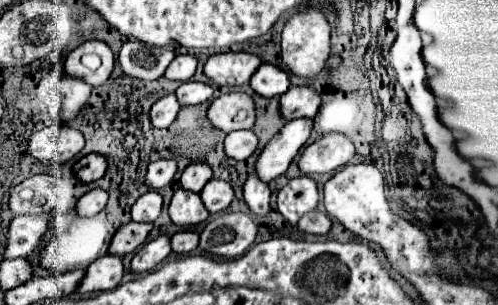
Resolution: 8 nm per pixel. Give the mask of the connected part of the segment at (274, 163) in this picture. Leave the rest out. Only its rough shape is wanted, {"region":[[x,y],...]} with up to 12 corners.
{"region":[[291,119],[257,159],[265,183],[283,175],[313,129]]}

